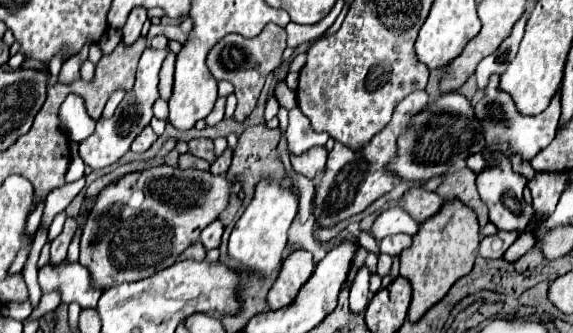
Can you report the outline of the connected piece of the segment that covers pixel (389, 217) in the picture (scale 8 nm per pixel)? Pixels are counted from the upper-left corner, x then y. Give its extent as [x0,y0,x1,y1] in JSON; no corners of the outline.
[371,206,419,242]

